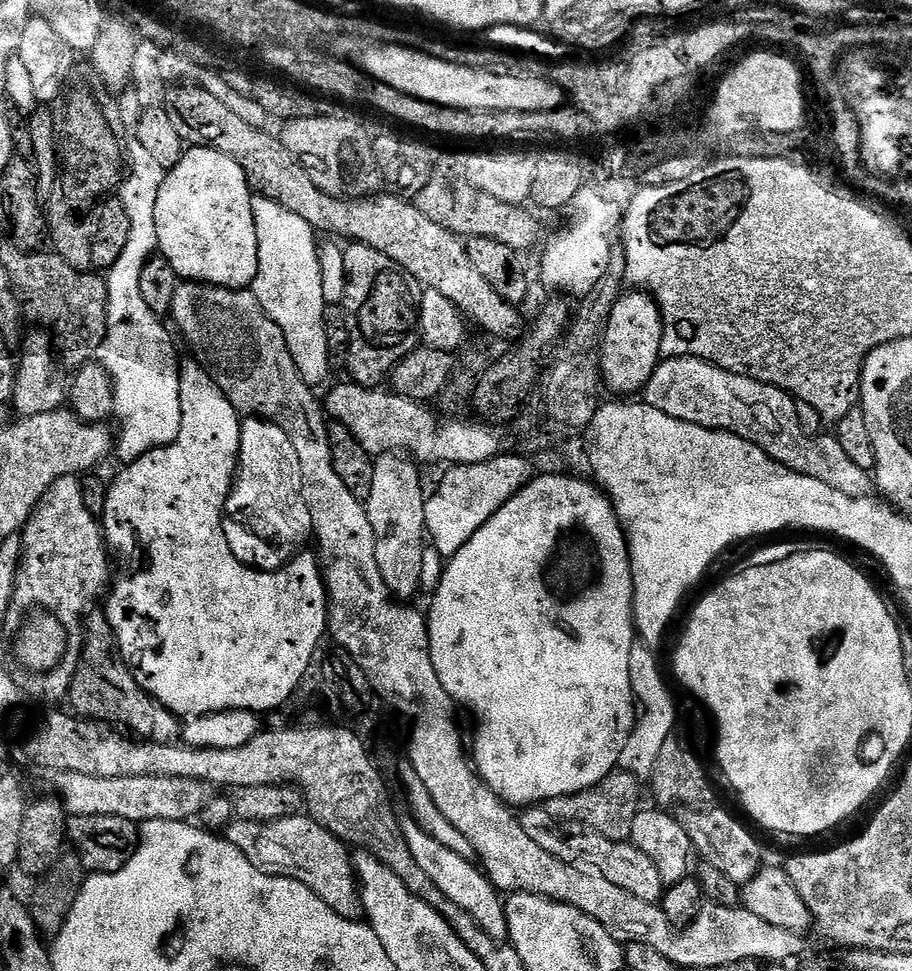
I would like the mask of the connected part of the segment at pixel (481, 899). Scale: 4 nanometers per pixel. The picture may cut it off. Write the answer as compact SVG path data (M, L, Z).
M411 818L405 820L405 824L399 825L400 835L404 837L404 842L414 858L414 862L418 866L422 866L426 878L430 878L430 882L434 882L434 886L438 886L438 890L442 890L444 897L450 902L454 902L454 906L458 906L466 914L470 914L470 918L474 918L474 922L478 922L478 926L482 926L482 930L486 930L486 934L490 934L490 938L501 942L507 941L508 923L504 909L505 897L496 891L487 876L471 859L454 854L452 850L442 846L432 836L427 836L415 820Z

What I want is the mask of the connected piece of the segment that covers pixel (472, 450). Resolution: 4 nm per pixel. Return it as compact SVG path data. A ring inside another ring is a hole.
M351 382L330 389L328 404L326 400L327 415L335 423L348 428L356 441L374 458L389 454L407 454L420 466L455 466L481 464L501 455L499 427L487 422L477 422L475 419L444 418L444 421L440 421L441 417L428 408L431 407L405 396L397 396L391 390L364 388L361 384Z

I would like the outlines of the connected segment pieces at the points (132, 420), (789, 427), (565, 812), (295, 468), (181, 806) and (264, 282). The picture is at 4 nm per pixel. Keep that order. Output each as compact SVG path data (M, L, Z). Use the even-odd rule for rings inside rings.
M129 143L126 148L126 156L130 161L130 171L118 189L118 199L122 202L122 206L126 206L126 214L130 218L130 242L126 242L126 250L122 250L122 258L118 258L118 262L114 262L114 266L107 269L106 272L106 283L108 285L108 333L104 335L104 341L98 353L98 363L112 375L114 381L112 386L114 390L114 406L116 407L114 416L115 419L120 419L120 432L118 428L118 435L114 440L114 452L115 455L120 455L124 462L131 462L142 458L150 450L166 448L169 444L176 441L178 430L182 426L182 410L180 409L180 364L178 359L176 360L176 348L172 345L173 333L171 331L168 333L164 329L165 321L161 317L155 316L150 310L150 306L146 306L146 302L142 298L142 270L148 265L149 260L152 259L160 246L158 242L158 226L154 222L154 206L158 206L158 190L162 190L162 182L164 181L166 170L162 166L158 166L158 162L154 162L154 158L150 158L150 153L141 144Z
M673 356L661 359L654 374L642 389L643 403L670 414L694 426L713 428L715 432L733 432L738 438L758 446L771 460L786 466L791 472L814 478L846 498L871 497L874 480L862 466L854 466L837 442L835 435L809 434L800 425L797 401L780 388L758 382L754 378L735 376L708 360L693 356Z
M617 770L611 772L606 778L602 778L602 782L578 794L544 801L542 811L548 815L549 821L561 820L564 824L576 824L572 826L579 826L589 832L597 832L602 838L627 841L632 835L634 818L642 811L640 784L641 781L637 777Z
M248 418L240 425L240 456L236 460L236 475L232 485L232 492L228 495L228 502L226 505L226 516L229 521L233 520L240 528L245 528L250 535L256 540L235 540L231 541L232 553L238 557L242 564L248 565L249 568L255 568L261 572L276 572L279 568L289 564L296 556L300 555L304 544L309 543L312 536L312 523L310 522L310 510L306 510L306 498L302 494L302 462L298 462L298 450L294 450L294 442L290 442L290 438L286 438L286 434L278 426L274 426L268 420L259 418Z
M60 772L54 777L54 789L64 804L65 813L74 817L118 817L135 824L148 820L188 822L201 815L210 799L209 787L194 779L165 776L123 776L96 778L93 775Z
M253 195L254 226L258 230L258 274L251 284L260 305L266 314L286 334L286 346L290 346L290 354L294 358L294 366L298 366L298 374L307 384L319 386L328 376L328 339L324 329L325 303L322 298L322 270L320 269L320 250L318 233L298 214L290 214L278 202L270 202L264 196Z

